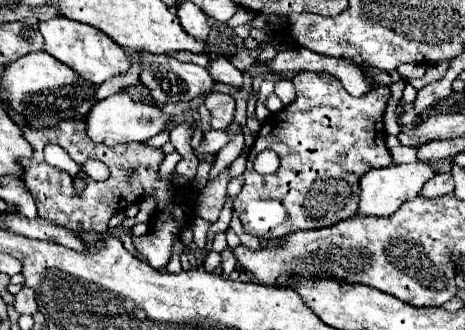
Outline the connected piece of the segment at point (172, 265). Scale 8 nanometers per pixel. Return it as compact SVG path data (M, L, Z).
M175 239L174 245L173 245L173 253L170 258L169 263L166 266L166 269L169 273L179 273L182 271L182 266L180 262L180 256L181 256L181 247L182 243L180 239Z

